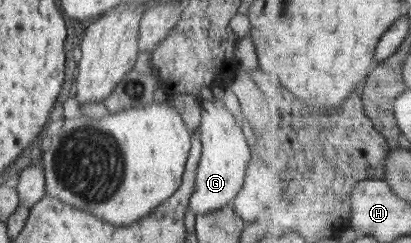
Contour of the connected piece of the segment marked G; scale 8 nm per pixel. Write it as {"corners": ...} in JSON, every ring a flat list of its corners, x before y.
{"corners":[[214,97,212,102,204,101,201,116,199,126,201,156,195,173,194,191,191,193,188,207,196,216,230,205,242,189,246,168,253,153,251,129,241,128,234,115,220,99]]}

